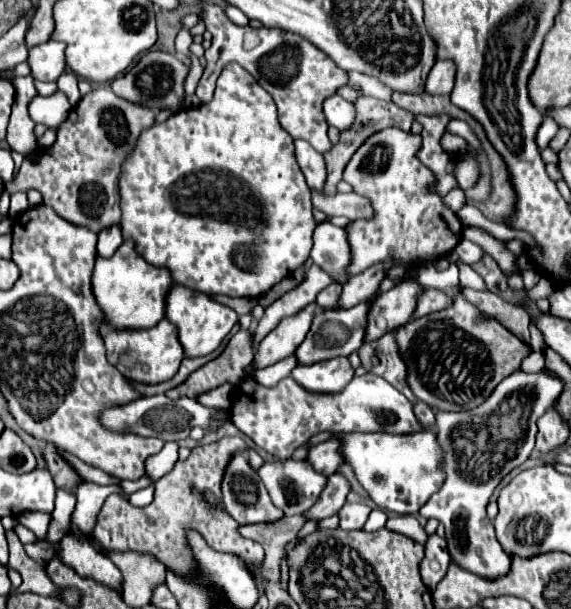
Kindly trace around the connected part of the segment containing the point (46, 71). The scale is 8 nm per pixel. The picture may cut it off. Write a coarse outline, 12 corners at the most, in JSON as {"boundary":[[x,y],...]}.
{"boundary":[[65,43],[31,47],[31,75],[57,81],[65,67]]}

